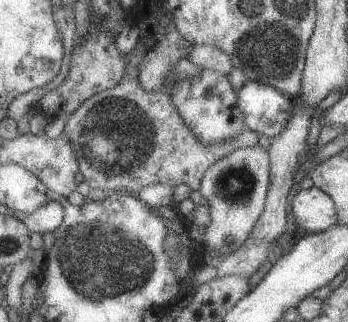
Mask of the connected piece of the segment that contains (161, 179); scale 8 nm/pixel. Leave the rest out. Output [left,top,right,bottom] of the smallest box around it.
[65,65,265,194]

